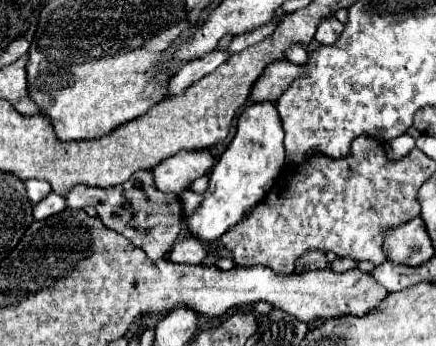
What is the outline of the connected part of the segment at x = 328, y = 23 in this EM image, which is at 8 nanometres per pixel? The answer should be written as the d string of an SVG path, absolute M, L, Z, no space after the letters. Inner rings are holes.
M326 16L326 18L320 22L314 38L316 38L320 44L332 44L332 42L336 42L336 38L340 36L342 28L344 28L344 24L338 22L336 16Z

